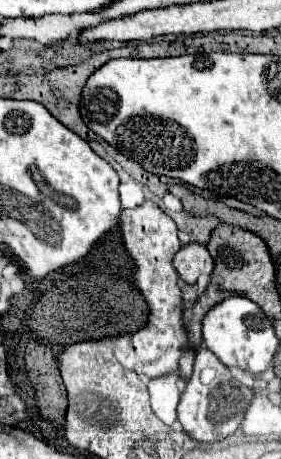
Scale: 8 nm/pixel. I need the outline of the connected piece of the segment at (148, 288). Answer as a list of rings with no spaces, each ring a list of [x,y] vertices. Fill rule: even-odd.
[[[146,200],[144,204],[132,210],[122,210],[120,230],[126,250],[136,262],[136,286],[140,288],[150,306],[150,318],[144,328],[132,334],[132,348],[128,352],[116,352],[116,358],[128,370],[144,374],[152,380],[160,378],[162,374],[176,372],[178,358],[182,356],[188,344],[186,328],[182,322],[182,292],[178,288],[178,274],[172,266],[172,258],[182,244],[176,236],[174,220],[168,214],[164,214],[152,200]]]

